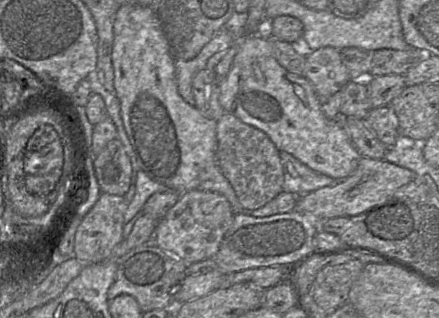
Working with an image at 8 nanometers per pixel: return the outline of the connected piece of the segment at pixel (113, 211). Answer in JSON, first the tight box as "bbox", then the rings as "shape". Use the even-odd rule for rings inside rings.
{"bbox":[74,192,128,264],"shape":[[[102,192],[98,201],[83,217],[74,238],[74,256],[83,264],[106,260],[123,238],[124,215],[128,208],[124,196]]]}

